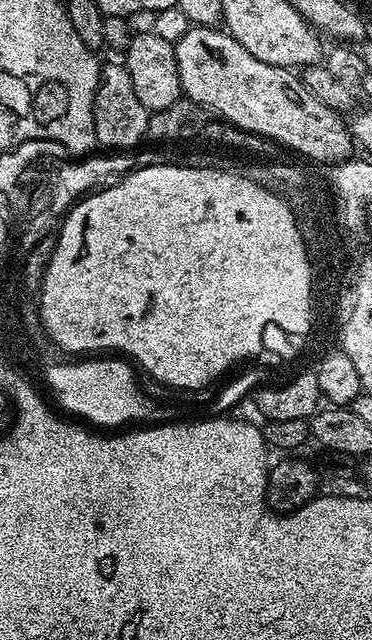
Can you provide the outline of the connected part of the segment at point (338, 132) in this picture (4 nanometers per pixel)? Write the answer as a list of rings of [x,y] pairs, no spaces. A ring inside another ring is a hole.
[[[191,26],[188,29],[180,40],[174,41],[177,70],[186,99],[219,115],[216,117],[228,124],[263,136],[276,145],[284,144],[311,160],[342,162],[352,155],[348,121],[329,106],[317,102],[292,69],[253,58],[253,54],[222,27]]]

